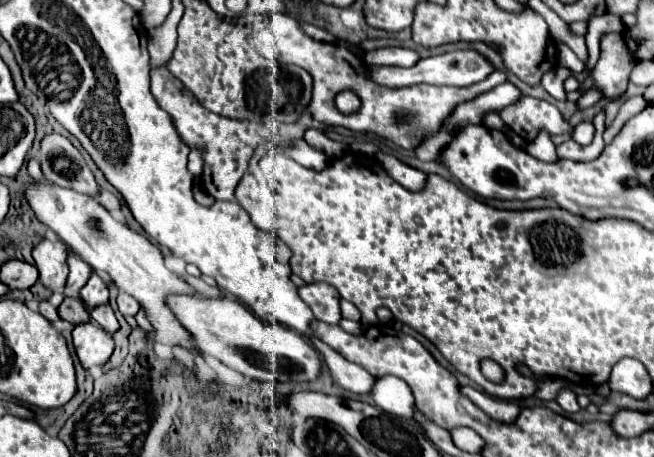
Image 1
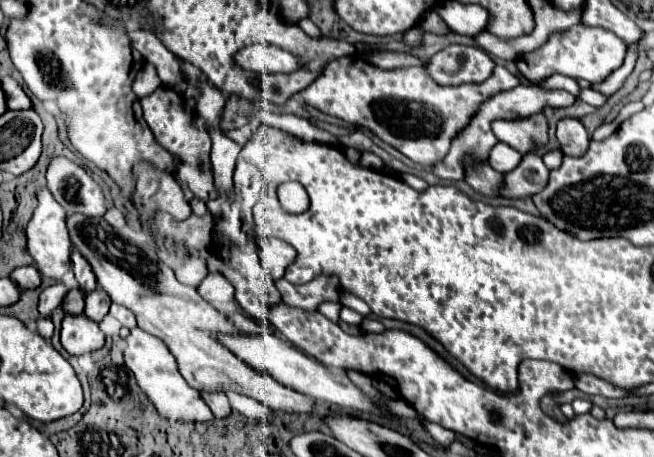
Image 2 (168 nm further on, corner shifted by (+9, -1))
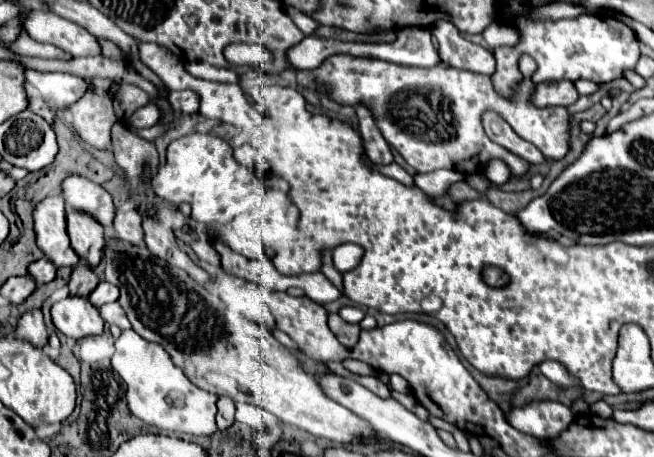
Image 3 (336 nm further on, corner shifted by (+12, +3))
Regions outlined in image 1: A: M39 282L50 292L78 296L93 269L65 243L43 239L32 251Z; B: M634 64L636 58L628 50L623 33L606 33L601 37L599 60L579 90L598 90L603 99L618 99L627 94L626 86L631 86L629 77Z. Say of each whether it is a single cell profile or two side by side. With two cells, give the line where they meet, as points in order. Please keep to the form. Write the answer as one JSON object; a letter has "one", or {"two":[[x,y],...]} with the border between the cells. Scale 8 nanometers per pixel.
{"A":{"two":[[66,247],[68,275],[64,289],[65,294]]},"B":"one"}

